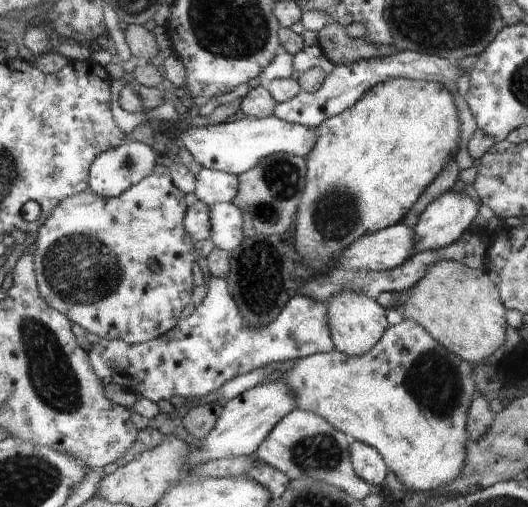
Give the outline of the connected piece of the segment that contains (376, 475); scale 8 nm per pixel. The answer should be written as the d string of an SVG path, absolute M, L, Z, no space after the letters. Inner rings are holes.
M354 441L350 444L350 457L355 474L360 479L375 486L383 486L389 469L374 447Z

